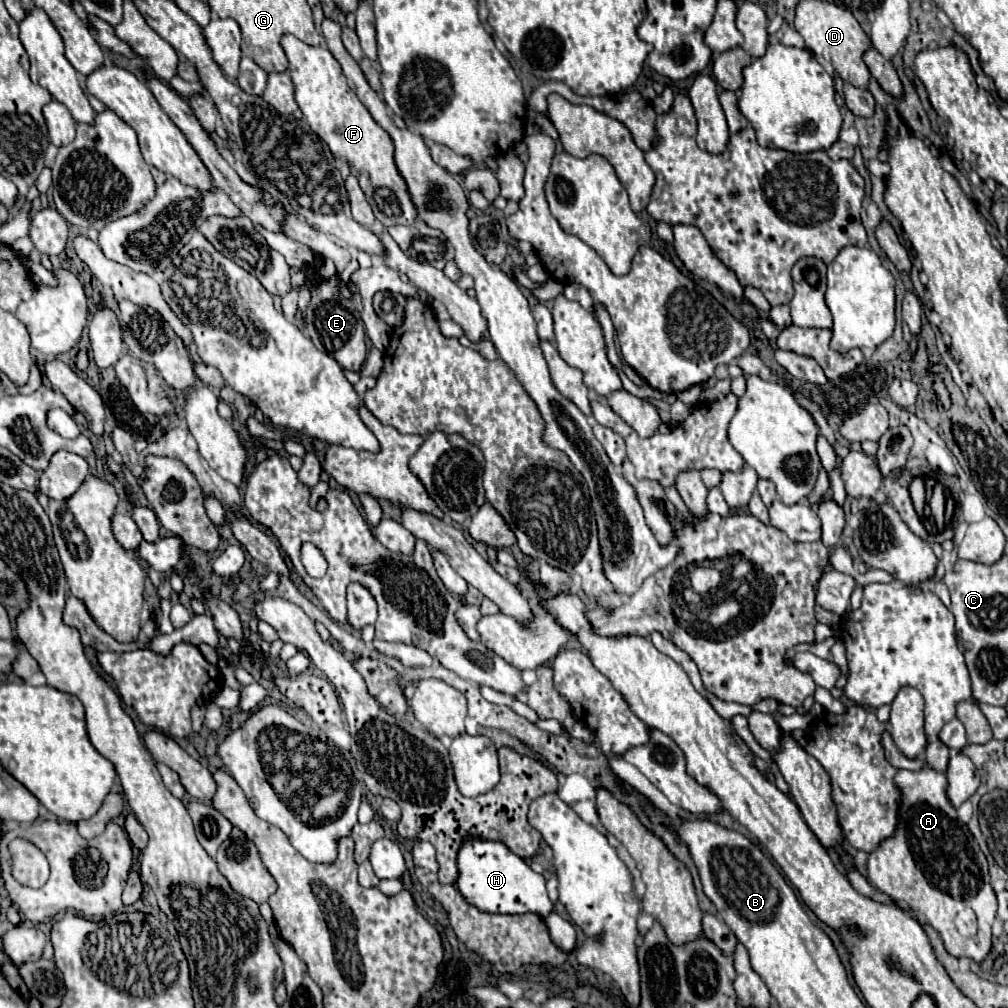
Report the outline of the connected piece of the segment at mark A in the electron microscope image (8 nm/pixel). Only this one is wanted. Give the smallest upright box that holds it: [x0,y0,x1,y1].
[868,768,998,962]

